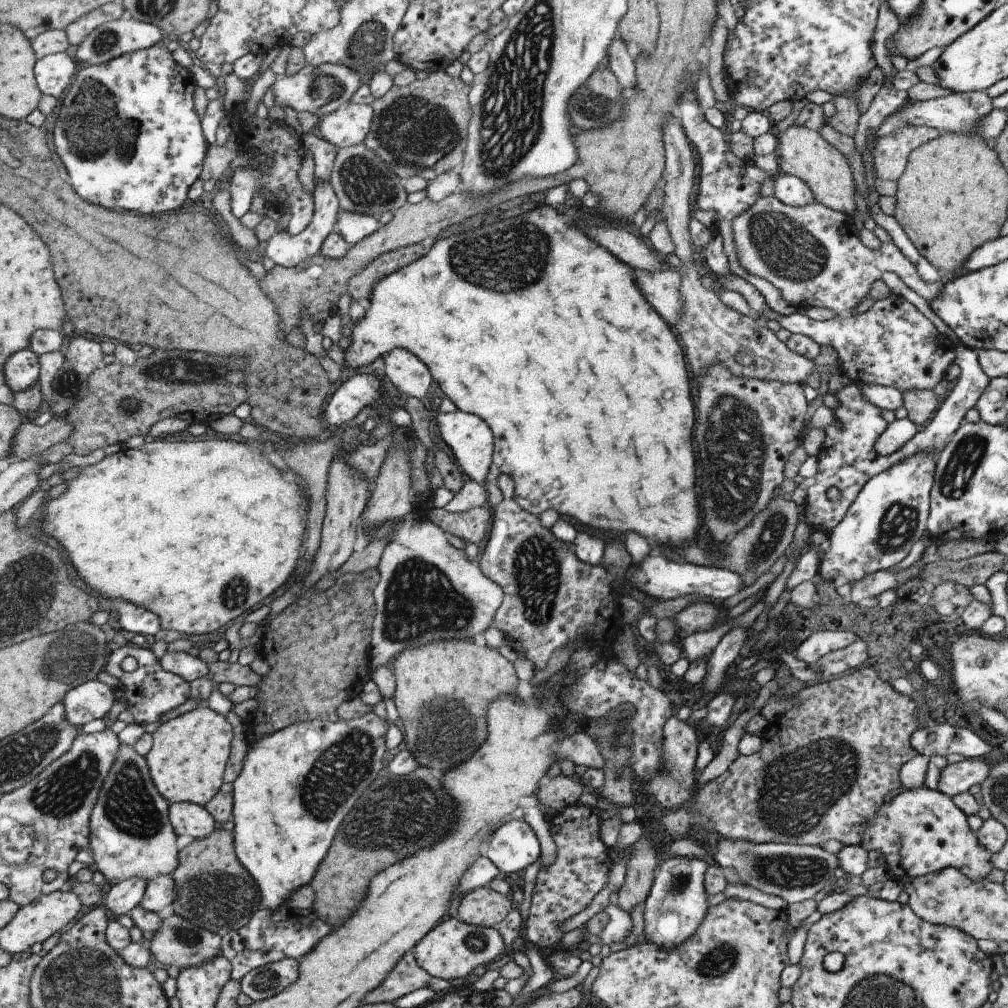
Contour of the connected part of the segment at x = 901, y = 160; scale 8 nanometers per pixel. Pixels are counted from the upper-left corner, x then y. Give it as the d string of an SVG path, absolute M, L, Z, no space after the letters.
M907 125L875 139L872 149L874 174L879 180L897 180L907 157L923 143L933 140L940 132L933 127Z

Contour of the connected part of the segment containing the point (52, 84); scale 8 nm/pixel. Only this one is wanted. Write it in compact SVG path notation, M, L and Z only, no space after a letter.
M72 52L47 55L38 59L36 65L36 81L43 94L59 98L71 84L73 76L80 69L80 64Z

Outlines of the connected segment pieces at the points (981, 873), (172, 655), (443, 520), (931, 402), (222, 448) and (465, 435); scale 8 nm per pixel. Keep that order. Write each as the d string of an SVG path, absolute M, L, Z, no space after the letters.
M923 786L909 790L901 789L894 797L882 802L874 817L864 824L858 844L866 851L877 850L883 856L884 866L890 878L899 880L903 884L915 876L934 873L945 867L956 868L972 881L983 881L987 879L986 876L992 868L989 859L992 854L976 841L976 832L971 831L967 825L966 814L963 814L946 794Z
M189 650L178 652L165 651L161 661L165 670L182 676L190 683L203 677L207 678L210 673L211 664L199 658L198 655L193 655Z
M434 506L426 512L425 517L435 523L445 534L453 534L464 542L477 545L485 536L484 532L489 524L489 512L485 507L457 513L449 512L449 509L444 507Z
M927 389L902 393L902 406L905 409L906 418L916 426L917 430L921 430L926 425L939 404L940 398Z
M155 440L143 443L136 449L126 449L107 455L99 462L84 466L77 477L66 482L68 489L58 497L51 499L46 506L46 510L39 510L35 516L38 524L38 531L47 530L47 536L53 536L59 540L59 544L69 550L71 562L77 570L77 574L97 590L99 594L105 596L108 606L113 605L113 600L133 603L138 607L147 608L157 616L162 622L165 630L177 630L187 632L187 634L209 634L220 630L229 624L231 620L245 616L251 608L255 608L261 600L267 598L267 592L271 594L275 588L279 588L289 574L295 568L295 560L299 556L299 546L301 546L301 518L303 518L303 508L305 508L305 496L301 496L301 490L293 482L285 482L281 478L281 472L275 470L266 461L264 450L254 450L251 452L242 441L231 440Z
M459 409L450 413L437 413L435 416L439 440L443 447L447 447L453 454L457 466L469 480L484 486L493 448L493 438L483 420L473 414L463 414Z

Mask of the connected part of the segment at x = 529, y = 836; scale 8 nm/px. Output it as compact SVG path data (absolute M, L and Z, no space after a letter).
M517 814L507 819L497 830L492 832L484 844L481 854L487 857L499 870L500 874L522 874L525 867L539 856L539 845L531 827Z

